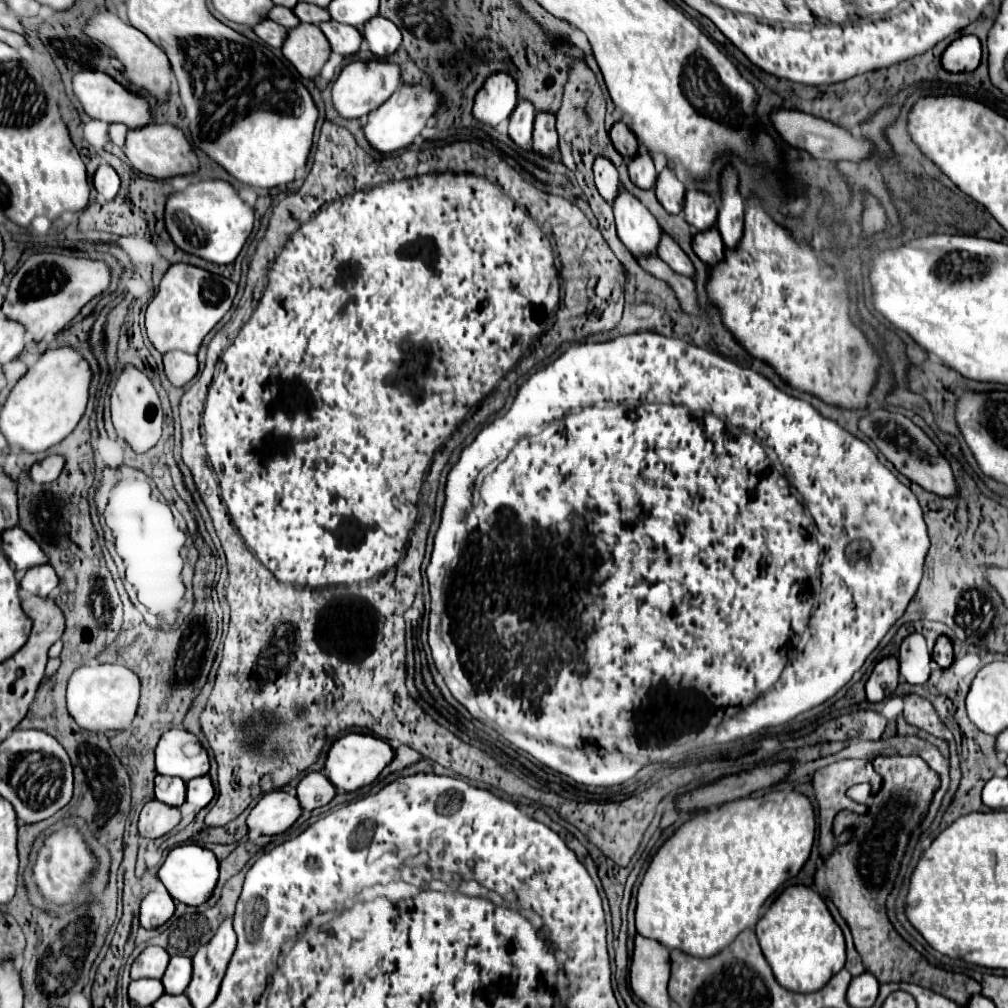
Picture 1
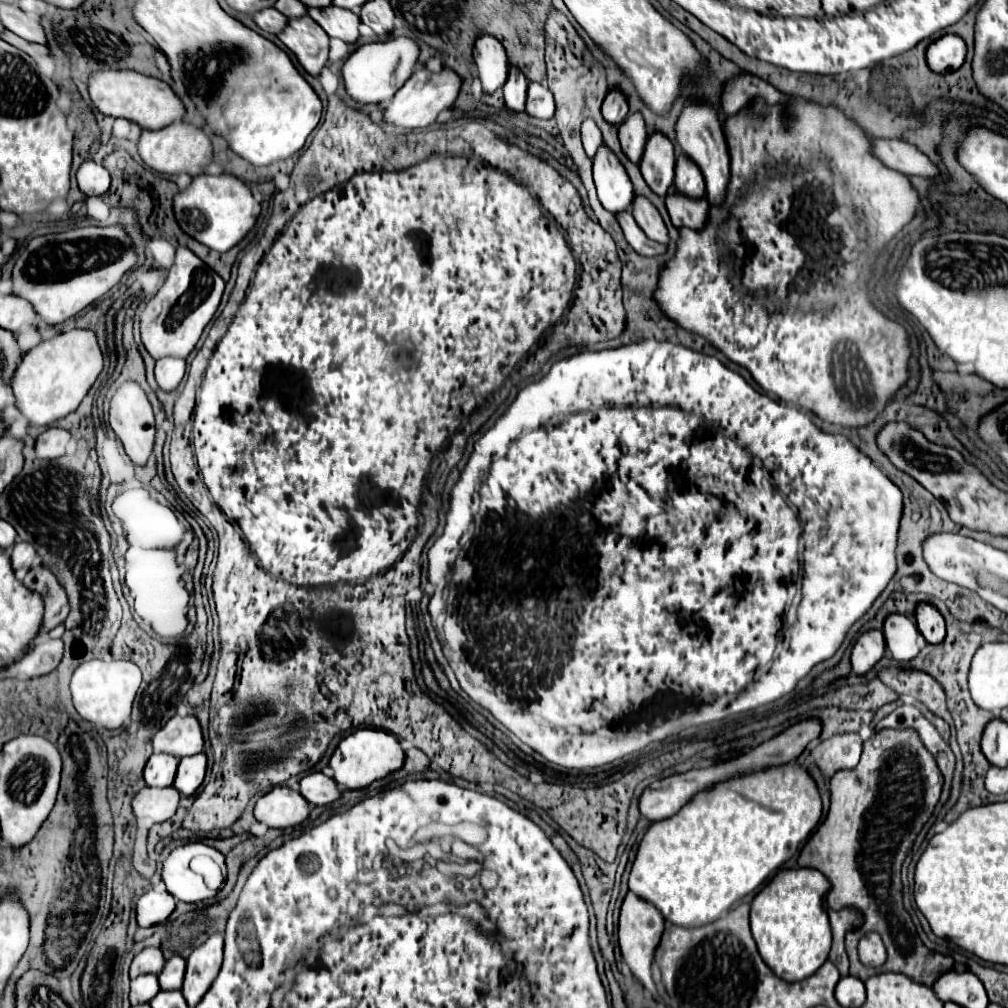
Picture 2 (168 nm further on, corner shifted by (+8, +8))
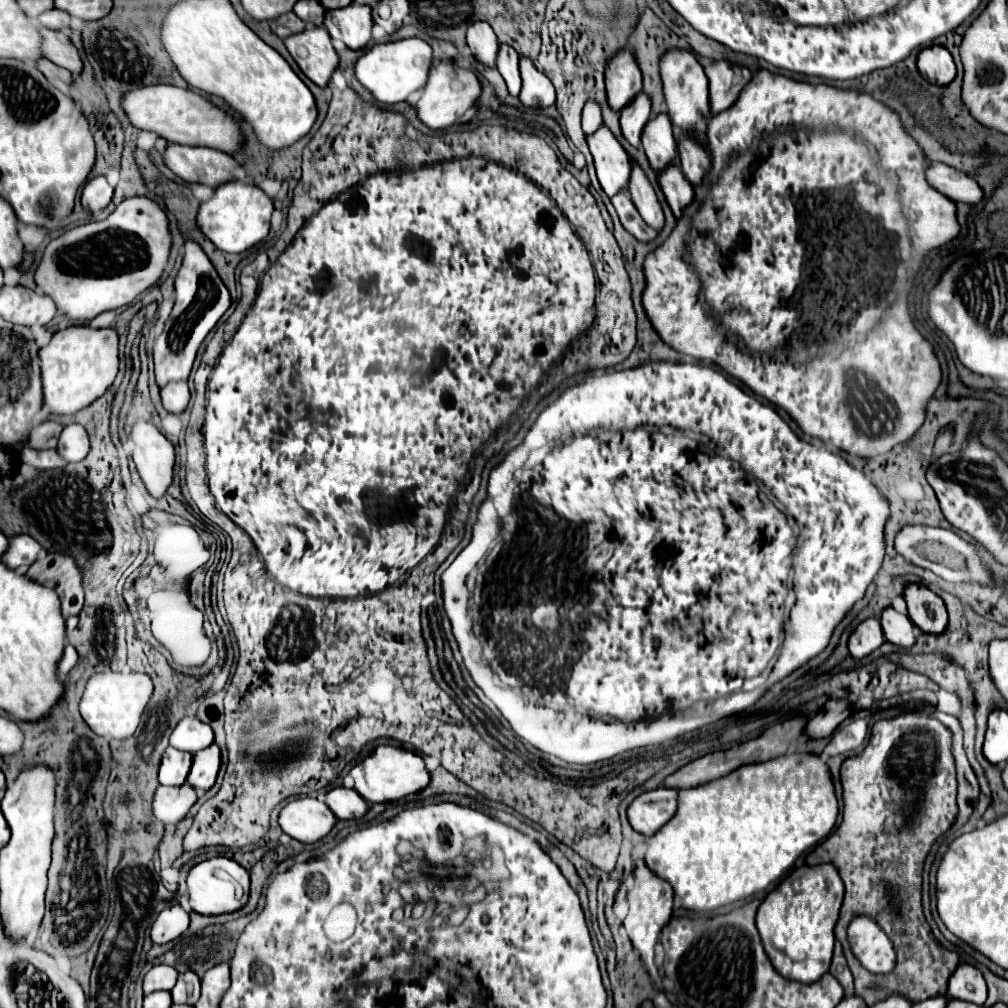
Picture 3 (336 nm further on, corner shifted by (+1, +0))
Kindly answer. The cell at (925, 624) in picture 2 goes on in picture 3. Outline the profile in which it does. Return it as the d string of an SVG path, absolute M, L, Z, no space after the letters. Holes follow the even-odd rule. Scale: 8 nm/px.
M910 583L904 589L904 601L908 605L908 617L924 633L938 635L946 629L946 607L944 601L932 593L926 585Z

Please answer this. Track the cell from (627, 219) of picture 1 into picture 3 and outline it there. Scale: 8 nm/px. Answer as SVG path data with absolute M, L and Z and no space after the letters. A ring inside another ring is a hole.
M600 125L594 133L586 137L590 153L594 157L596 175L608 197L616 195L622 187L628 185L630 177L630 157L612 131L606 125Z

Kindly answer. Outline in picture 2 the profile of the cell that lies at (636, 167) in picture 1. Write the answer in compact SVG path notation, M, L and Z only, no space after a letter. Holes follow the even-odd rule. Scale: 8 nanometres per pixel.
M633 113L625 119L625 125L621 125L621 129L619 129L619 141L621 141L623 153L629 157L629 161L639 163L643 157L643 151L645 151L645 143L647 143L645 123L639 113Z

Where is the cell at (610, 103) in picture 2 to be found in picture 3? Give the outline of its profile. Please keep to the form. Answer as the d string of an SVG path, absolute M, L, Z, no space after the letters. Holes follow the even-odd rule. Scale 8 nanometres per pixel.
M630 47L620 49L606 61L606 93L614 111L628 105L642 91L642 75Z

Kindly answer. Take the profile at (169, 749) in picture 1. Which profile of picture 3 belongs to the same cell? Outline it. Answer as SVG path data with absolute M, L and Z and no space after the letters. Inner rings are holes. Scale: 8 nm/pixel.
M184 717L170 735L170 745L188 753L206 749L208 745L212 745L212 741L214 741L214 733L210 725L202 723L196 717Z

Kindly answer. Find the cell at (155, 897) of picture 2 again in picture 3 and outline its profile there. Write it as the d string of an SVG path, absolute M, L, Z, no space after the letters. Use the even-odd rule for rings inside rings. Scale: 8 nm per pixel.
M172 905L172 907L166 907L156 923L152 925L152 941L154 943L170 943L174 939L178 939L190 925L190 917L188 913L180 907L180 905Z

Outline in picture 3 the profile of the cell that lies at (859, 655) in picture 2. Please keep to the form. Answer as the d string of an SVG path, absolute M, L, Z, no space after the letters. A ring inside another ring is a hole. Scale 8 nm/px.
M868 617L862 623L858 623L854 633L850 635L848 649L850 649L852 657L860 659L860 657L872 653L874 649L878 649L882 643L884 643L884 633L882 633L880 621L876 617Z

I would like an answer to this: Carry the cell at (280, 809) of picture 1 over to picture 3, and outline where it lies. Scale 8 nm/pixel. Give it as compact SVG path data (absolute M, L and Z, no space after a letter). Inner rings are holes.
M314 797L292 799L278 817L282 831L302 843L316 843L324 839L334 829L336 821L338 819L328 805Z

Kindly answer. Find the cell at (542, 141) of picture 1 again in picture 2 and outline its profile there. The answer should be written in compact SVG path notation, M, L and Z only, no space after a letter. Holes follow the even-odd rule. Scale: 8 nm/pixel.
M529 83L527 89L527 109L525 109L531 117L537 119L551 119L555 113L555 103L553 103L553 95L549 93L549 89L545 85L535 85Z

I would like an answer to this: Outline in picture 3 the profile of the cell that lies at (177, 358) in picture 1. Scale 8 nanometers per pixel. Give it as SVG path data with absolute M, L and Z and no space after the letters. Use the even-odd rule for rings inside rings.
M178 381L172 385L166 385L162 391L162 405L166 411L170 413L182 413L188 407L190 401L190 391L188 391L188 383L186 381Z

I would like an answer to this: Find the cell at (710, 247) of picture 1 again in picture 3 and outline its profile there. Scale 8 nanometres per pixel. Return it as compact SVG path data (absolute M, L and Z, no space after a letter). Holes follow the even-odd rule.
M672 161L664 171L660 171L658 181L660 181L660 187L662 187L674 215L680 217L684 207L688 207L694 197L690 181L684 177L684 173L676 161Z

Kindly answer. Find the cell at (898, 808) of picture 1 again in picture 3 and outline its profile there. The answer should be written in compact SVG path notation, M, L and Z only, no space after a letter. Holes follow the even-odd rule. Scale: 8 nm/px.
M916 711L900 713L888 721L876 721L868 745L848 757L840 769L842 787L844 787L844 817L840 827L822 841L808 857L808 865L834 863L844 885L846 897L842 903L840 919L836 923L836 939L842 943L848 967L854 975L854 995L864 999L868 1007L878 1001L888 999L894 993L900 993L910 1003L918 1003L930 997L942 997L948 989L948 979L958 967L958 953L944 949L932 935L924 911L922 911L922 869L924 859L930 853L932 843L946 833L958 815L956 805L956 765L952 755L952 731L940 721L922 721ZM856 915L870 915L882 925L886 935L894 941L898 953L896 967L890 973L878 975L868 973L856 957L852 957L850 945L846 941L846 927Z

